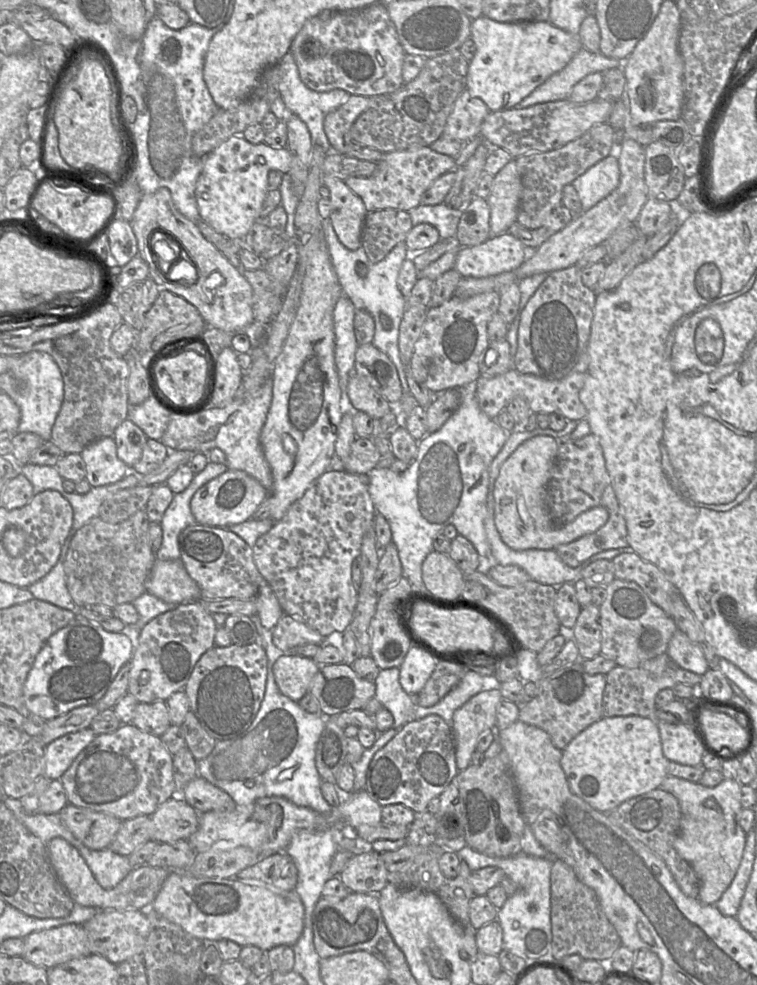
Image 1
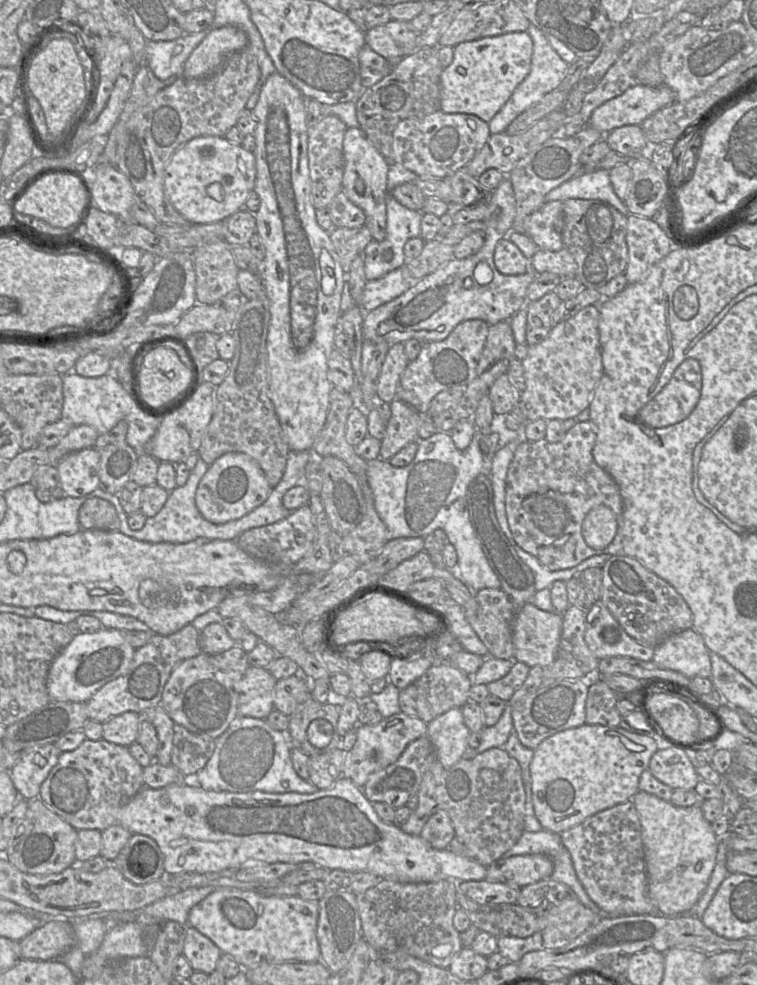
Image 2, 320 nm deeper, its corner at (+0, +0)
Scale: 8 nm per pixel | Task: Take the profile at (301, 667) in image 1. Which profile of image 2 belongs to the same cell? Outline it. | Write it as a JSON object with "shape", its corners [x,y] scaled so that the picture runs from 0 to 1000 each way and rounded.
{"shape":[[[328,677],[313,693],[314,727],[351,730],[362,721],[366,691],[350,678]]]}

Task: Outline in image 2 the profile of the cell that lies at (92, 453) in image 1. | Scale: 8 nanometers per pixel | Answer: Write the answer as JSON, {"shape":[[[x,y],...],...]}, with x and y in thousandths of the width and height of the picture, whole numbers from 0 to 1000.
{"shape":[[[124,454],[111,455],[75,470],[78,492],[89,504],[110,505],[131,494],[132,459]]]}

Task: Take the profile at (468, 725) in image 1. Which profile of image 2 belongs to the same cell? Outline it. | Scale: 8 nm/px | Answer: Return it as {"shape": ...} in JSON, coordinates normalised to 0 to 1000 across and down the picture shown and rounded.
{"shape":[[[609,719],[594,720],[564,735],[564,747],[577,773],[587,780],[594,780],[610,771],[620,757],[621,745]]]}

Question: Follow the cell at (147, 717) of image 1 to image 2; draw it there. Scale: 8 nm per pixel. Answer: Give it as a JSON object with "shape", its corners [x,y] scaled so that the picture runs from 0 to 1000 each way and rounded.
{"shape":[[[169,722],[151,727],[136,734],[135,750],[170,758],[181,752],[186,724]]]}

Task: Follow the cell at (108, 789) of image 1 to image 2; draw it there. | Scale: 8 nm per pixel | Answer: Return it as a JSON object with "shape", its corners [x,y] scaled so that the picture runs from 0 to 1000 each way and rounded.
{"shape":[[[135,749],[114,750],[99,761],[81,763],[75,776],[54,796],[52,810],[99,842],[127,842],[135,845],[156,837],[156,828],[161,820],[192,799],[189,782],[190,780],[173,766],[170,758]]]}

